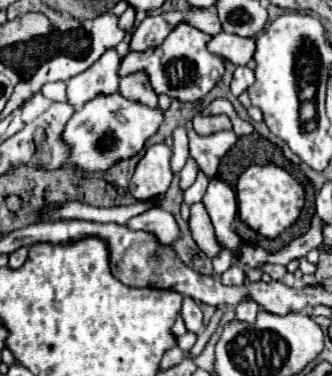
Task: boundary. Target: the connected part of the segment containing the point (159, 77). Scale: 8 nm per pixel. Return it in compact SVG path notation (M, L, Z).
M181 23L167 35L167 39L159 47L153 47L141 53L129 53L119 67L119 75L125 77L129 73L143 69L149 75L151 87L155 93L167 93L169 97L175 97L179 101L189 101L189 103L199 101L223 77L223 59L207 51L209 39L211 37L201 33L199 29L187 23Z

